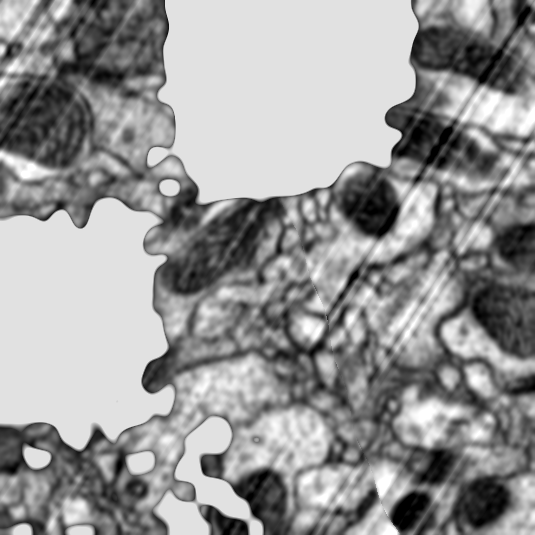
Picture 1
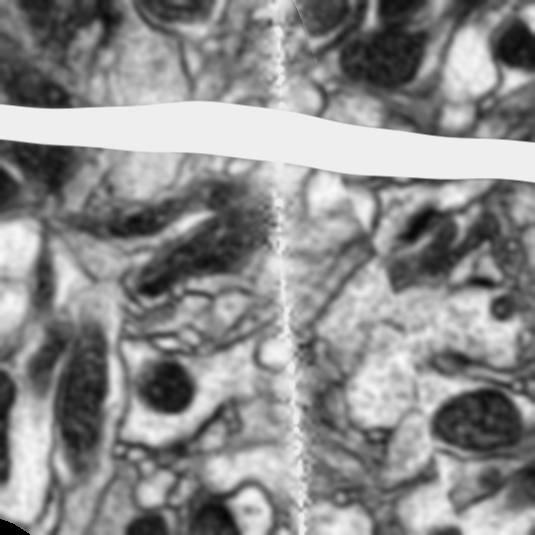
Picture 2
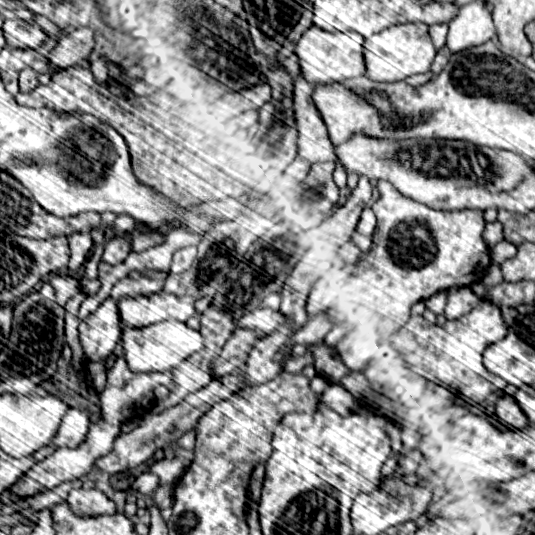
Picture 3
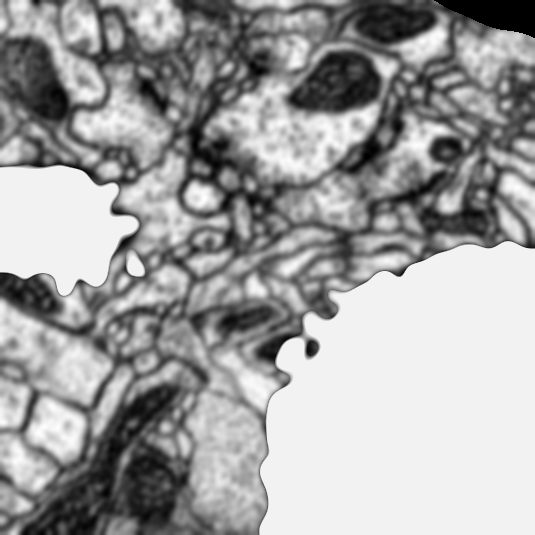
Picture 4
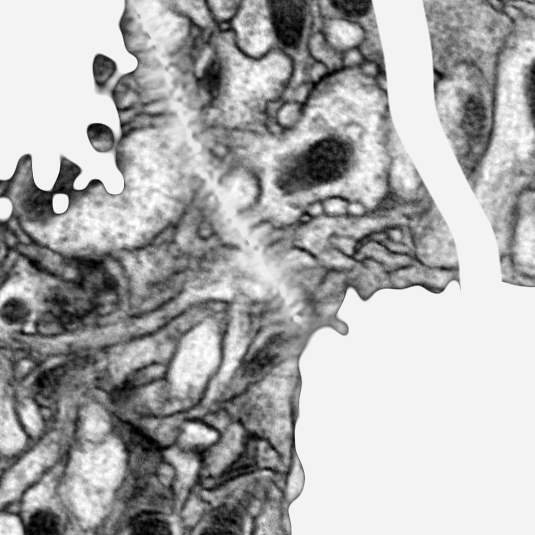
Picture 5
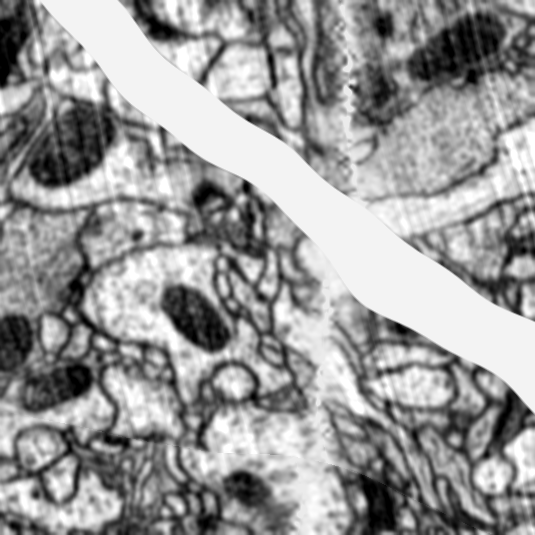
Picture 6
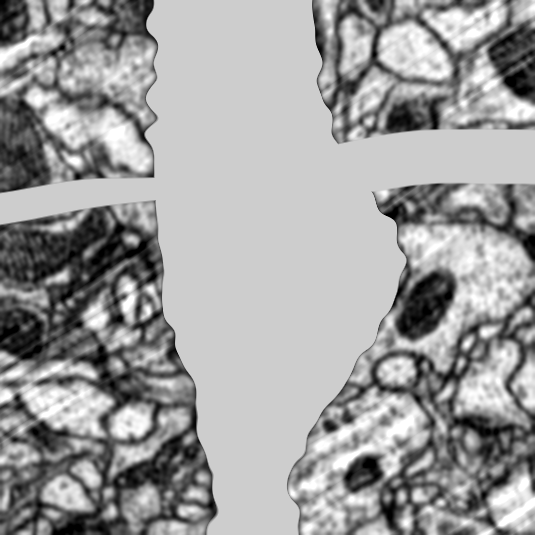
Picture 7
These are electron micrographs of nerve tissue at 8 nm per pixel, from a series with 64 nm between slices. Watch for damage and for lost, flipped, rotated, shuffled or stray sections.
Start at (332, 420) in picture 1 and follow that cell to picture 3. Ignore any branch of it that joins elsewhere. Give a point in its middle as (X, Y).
(408, 462)

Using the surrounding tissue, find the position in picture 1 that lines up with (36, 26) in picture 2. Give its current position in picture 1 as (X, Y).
(124, 4)

